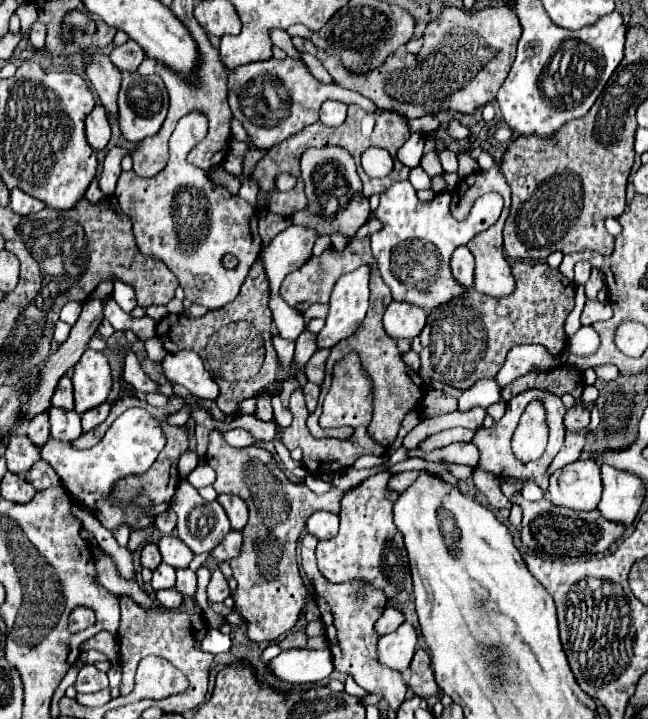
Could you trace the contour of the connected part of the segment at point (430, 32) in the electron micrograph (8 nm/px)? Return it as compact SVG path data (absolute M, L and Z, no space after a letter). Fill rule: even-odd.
M446 6L442 14L426 26L424 44L418 54L410 54L400 48L390 54L382 66L366 74L350 72L338 56L320 52L308 38L294 36L292 42L296 48L300 48L302 42L306 52L322 58L324 68L334 78L334 84L370 98L380 110L390 110L406 118L420 118L440 110L474 114L478 108L494 102L496 92L508 76L510 64L516 56L520 32L518 16L508 6L484 10Z

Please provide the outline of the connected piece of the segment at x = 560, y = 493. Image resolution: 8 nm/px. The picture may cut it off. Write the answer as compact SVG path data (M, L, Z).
M576 460L550 476L548 498L566 508L594 510L600 502L600 468L594 460Z

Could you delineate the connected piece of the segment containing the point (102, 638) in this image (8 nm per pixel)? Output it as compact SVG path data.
M98 632L96 636L92 636L90 640L86 640L86 642L82 644L82 650L84 650L84 652L88 652L88 650L92 650L92 648L104 652L104 654L110 658L110 662L114 662L114 658L118 658L118 640L116 640L116 636L110 634L110 632Z

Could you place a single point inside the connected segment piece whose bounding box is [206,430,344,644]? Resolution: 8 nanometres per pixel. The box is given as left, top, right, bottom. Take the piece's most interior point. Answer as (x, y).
(270, 596)

